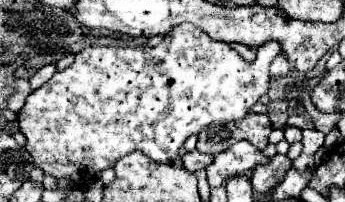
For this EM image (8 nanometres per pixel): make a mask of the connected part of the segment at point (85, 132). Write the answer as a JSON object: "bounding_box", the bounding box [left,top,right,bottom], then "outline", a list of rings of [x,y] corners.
{"bounding_box":[20,23,280,183],"outline":[[[190,23],[178,25],[174,27],[160,45],[156,47],[88,47],[80,53],[74,55],[74,61],[70,67],[66,67],[64,71],[58,71],[48,83],[44,83],[40,89],[36,89],[28,99],[24,109],[20,111],[20,131],[24,133],[26,141],[26,149],[34,159],[34,165],[40,167],[44,173],[54,175],[54,177],[66,177],[72,179],[74,183],[80,181],[90,181],[96,179],[98,173],[106,167],[114,167],[114,163],[132,153],[132,151],[142,151],[144,155],[148,155],[150,159],[158,161],[158,163],[168,163],[174,161],[180,153],[180,147],[184,145],[184,141],[190,135],[198,135],[204,127],[208,127],[214,121],[236,121],[242,119],[244,115],[250,113],[250,107],[260,99],[260,95],[268,93],[268,67],[274,61],[274,57],[280,55],[280,43],[278,41],[268,41],[266,45],[262,45],[258,49],[258,57],[254,63],[244,63],[244,59],[240,59],[240,55],[236,51],[232,51],[228,47],[228,43],[220,43],[208,35],[204,35],[204,31],[200,31],[198,27],[190,27]]]}

